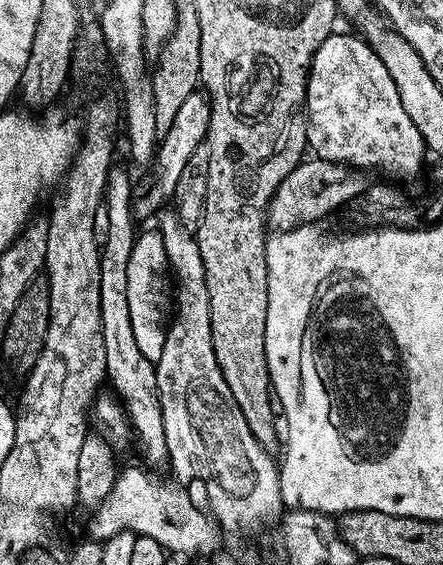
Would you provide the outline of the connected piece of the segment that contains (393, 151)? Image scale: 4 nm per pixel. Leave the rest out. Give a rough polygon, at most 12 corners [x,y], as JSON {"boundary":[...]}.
{"boundary":[[334,31],[309,68],[316,156],[386,178],[427,158],[383,59]]}

